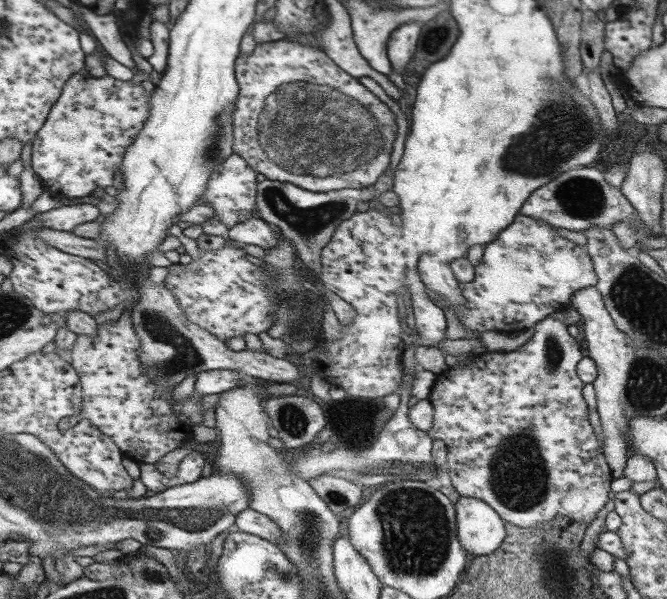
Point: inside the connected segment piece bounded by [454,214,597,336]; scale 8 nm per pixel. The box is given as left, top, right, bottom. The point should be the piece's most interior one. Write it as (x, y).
(531, 262)

